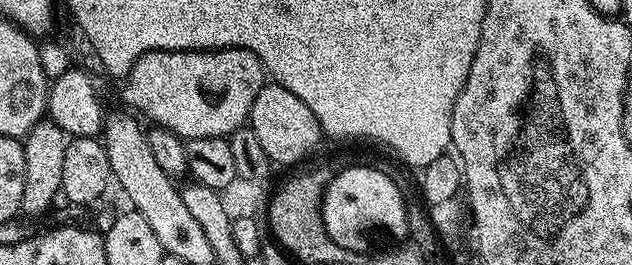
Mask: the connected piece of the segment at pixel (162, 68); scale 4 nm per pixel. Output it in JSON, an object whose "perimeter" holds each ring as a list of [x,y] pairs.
{"perimeter":[[[182,49],[181,51],[149,51],[142,53],[137,59],[137,63],[133,63],[131,73],[125,79],[127,85],[127,101],[132,105],[130,108],[136,114],[144,113],[158,128],[168,129],[177,136],[192,141],[193,139],[205,139],[206,137],[225,137],[230,138],[231,134],[244,128],[248,124],[251,116],[251,108],[253,107],[253,99],[257,99],[257,95],[263,90],[265,84],[265,70],[262,63],[257,59],[257,55],[253,55],[253,51],[248,49]]]}

